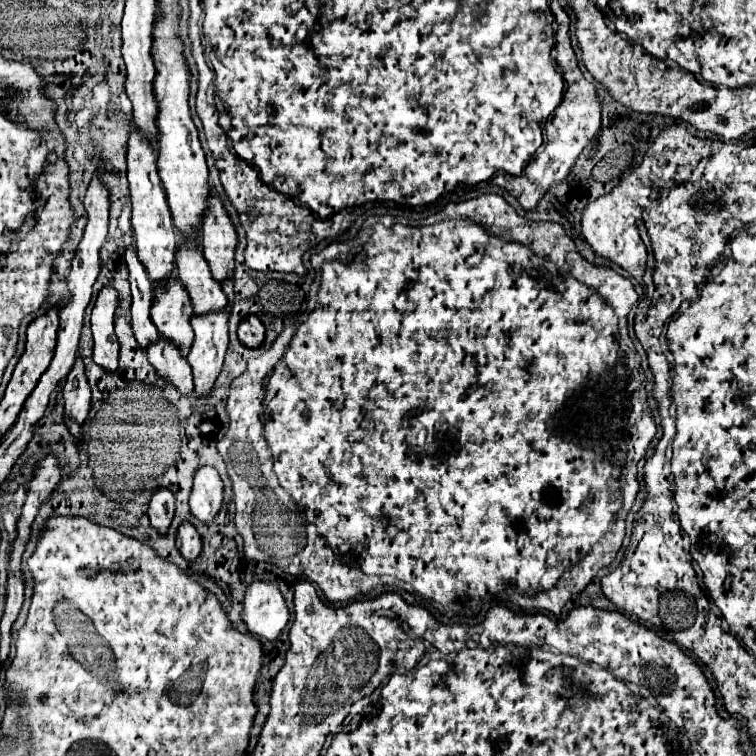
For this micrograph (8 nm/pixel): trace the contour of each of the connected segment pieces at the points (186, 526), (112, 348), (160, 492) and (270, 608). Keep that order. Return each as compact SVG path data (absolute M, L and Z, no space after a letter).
M182 522L182 524L178 526L176 546L178 546L180 554L182 554L186 560L194 560L194 558L200 554L200 550L202 550L200 534L196 532L196 528L194 528L190 522Z
M104 286L92 308L92 336L94 336L94 362L108 372L118 368L118 338L114 334L114 314L118 310L118 294L114 286Z
M156 488L148 502L150 524L164 534L172 522L172 516L174 516L174 492L166 488Z
M254 580L246 588L242 620L252 634L276 640L282 628L288 624L290 612L278 584L272 580Z

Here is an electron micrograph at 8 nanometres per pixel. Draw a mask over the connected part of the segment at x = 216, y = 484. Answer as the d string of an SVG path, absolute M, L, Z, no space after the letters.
M202 466L194 474L194 486L190 492L190 512L200 522L212 522L222 506L222 480L214 466Z

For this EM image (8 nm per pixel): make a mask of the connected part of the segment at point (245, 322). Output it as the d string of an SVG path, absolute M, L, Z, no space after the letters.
M254 314L244 316L238 324L238 338L248 348L260 346L264 340L264 324L260 322L260 318Z

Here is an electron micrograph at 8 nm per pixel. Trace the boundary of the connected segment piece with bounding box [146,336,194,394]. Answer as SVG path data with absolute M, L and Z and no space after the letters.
M160 336L156 342L148 344L146 352L148 352L148 362L156 368L158 376L170 380L176 388L180 388L182 394L188 394L194 390L190 364L172 340L166 340L164 336Z

